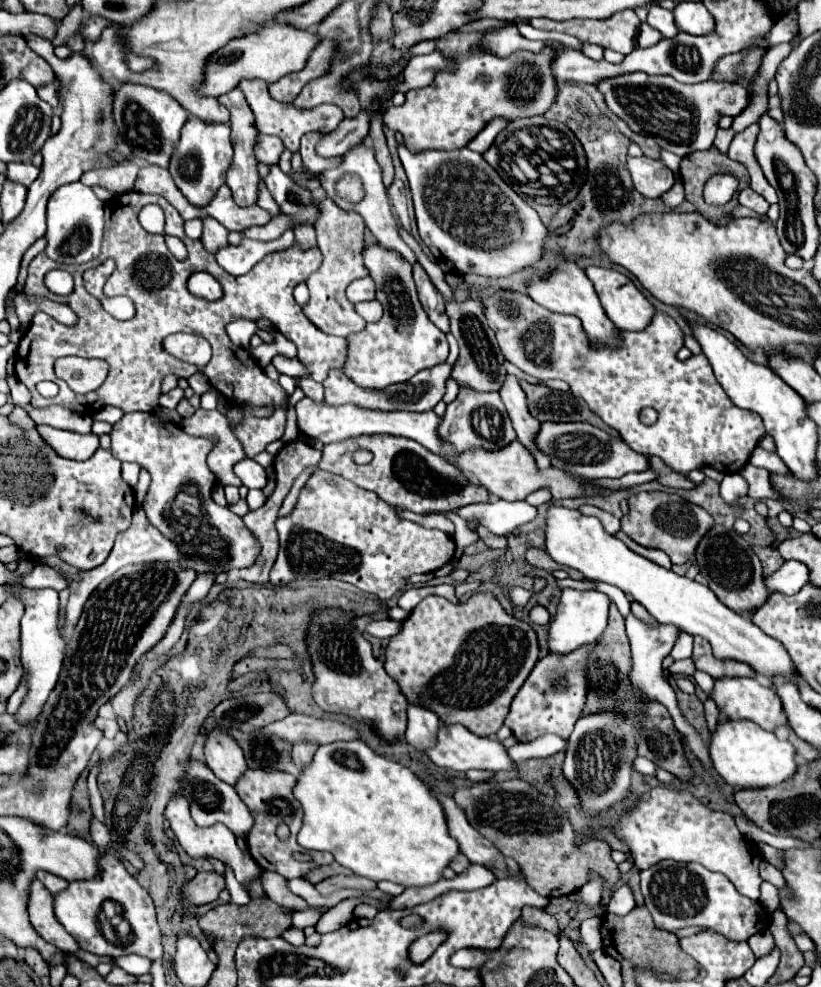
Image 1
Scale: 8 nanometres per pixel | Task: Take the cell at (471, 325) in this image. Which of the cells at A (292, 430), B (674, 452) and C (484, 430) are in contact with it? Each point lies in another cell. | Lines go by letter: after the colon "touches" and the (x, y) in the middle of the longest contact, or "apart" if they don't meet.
A: apart
B: touches (491, 328)
C: touches (478, 390)

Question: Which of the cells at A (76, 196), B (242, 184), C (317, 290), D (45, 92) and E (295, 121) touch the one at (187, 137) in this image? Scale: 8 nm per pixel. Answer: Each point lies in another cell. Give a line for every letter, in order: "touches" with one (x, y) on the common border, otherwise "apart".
A: apart
B: touches (232, 152)
C: apart
D: apart
E: apart

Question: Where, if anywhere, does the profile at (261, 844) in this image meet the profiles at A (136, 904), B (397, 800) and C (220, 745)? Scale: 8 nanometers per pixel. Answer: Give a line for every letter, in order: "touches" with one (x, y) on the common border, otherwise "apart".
A: apart
B: touches (302, 810)
C: touches (240, 776)

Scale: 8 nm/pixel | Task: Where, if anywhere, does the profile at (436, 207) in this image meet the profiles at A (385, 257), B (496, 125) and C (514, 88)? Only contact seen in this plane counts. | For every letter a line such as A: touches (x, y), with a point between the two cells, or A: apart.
A: apart
B: touches (474, 151)
C: touches (431, 149)

